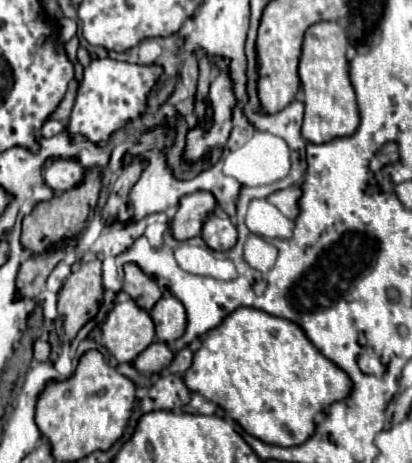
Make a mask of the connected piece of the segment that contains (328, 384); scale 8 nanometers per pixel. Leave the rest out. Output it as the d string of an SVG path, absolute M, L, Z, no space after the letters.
M250 307L236 309L220 327L202 337L202 347L194 353L192 367L184 373L184 383L192 393L200 393L208 401L220 405L226 417L234 419L246 433L264 443L282 447L302 445L310 439L316 427L314 417L332 403L346 399L352 391L350 377L312 345L300 325Z

